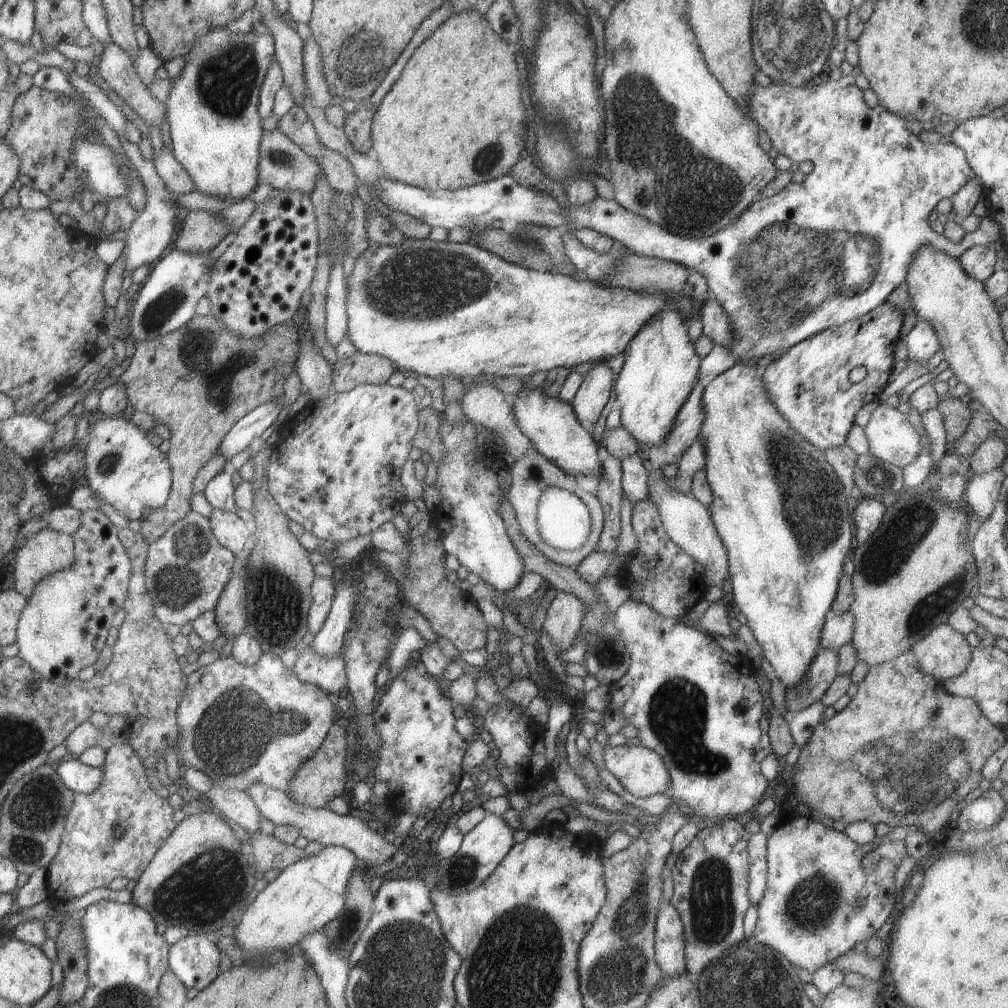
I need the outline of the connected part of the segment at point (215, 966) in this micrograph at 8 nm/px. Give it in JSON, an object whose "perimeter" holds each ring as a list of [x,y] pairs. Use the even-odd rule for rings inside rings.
{"perimeter":[[[190,934],[170,945],[169,968],[186,989],[202,991],[220,974],[220,955],[210,937]]]}

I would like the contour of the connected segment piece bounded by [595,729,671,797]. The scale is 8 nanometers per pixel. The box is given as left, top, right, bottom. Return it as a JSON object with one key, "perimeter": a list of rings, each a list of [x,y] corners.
{"perimeter":[[[600,729],[595,737],[596,741],[604,748],[604,761],[606,769],[620,781],[622,787],[635,797],[650,797],[655,794],[663,794],[669,790],[671,779],[668,768],[664,765],[663,759],[652,750],[643,745],[631,746],[610,746],[608,734]]]}

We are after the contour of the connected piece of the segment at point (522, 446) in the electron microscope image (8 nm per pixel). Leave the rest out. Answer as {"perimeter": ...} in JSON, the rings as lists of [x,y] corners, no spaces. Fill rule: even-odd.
{"perimeter":[[[476,377],[469,387],[465,388],[461,401],[462,411],[466,418],[477,425],[494,430],[505,443],[510,455],[520,459],[529,449],[534,449],[532,442],[520,431],[515,415],[514,404],[508,396],[492,384],[486,377]]]}

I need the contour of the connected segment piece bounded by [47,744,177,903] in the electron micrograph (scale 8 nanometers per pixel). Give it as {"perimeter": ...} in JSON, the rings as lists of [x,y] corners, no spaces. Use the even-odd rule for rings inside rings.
{"perimeter":[[[117,745],[107,751],[105,755],[105,764],[103,768],[103,778],[100,787],[97,787],[92,793],[76,793],[73,799],[73,806],[70,808],[68,815],[65,819],[65,828],[61,835],[59,850],[54,856],[52,862],[47,867],[48,872],[48,898],[51,900],[58,900],[62,903],[74,901],[76,898],[81,898],[89,891],[98,889],[99,887],[108,887],[108,885],[117,877],[121,876],[127,879],[134,879],[138,881],[140,876],[144,873],[144,870],[148,868],[152,858],[156,855],[156,852],[162,847],[162,844],[166,842],[168,836],[172,834],[177,824],[173,820],[173,813],[175,812],[170,806],[170,802],[167,799],[161,798],[150,787],[146,774],[143,761],[140,760],[138,754],[128,745]]]}

